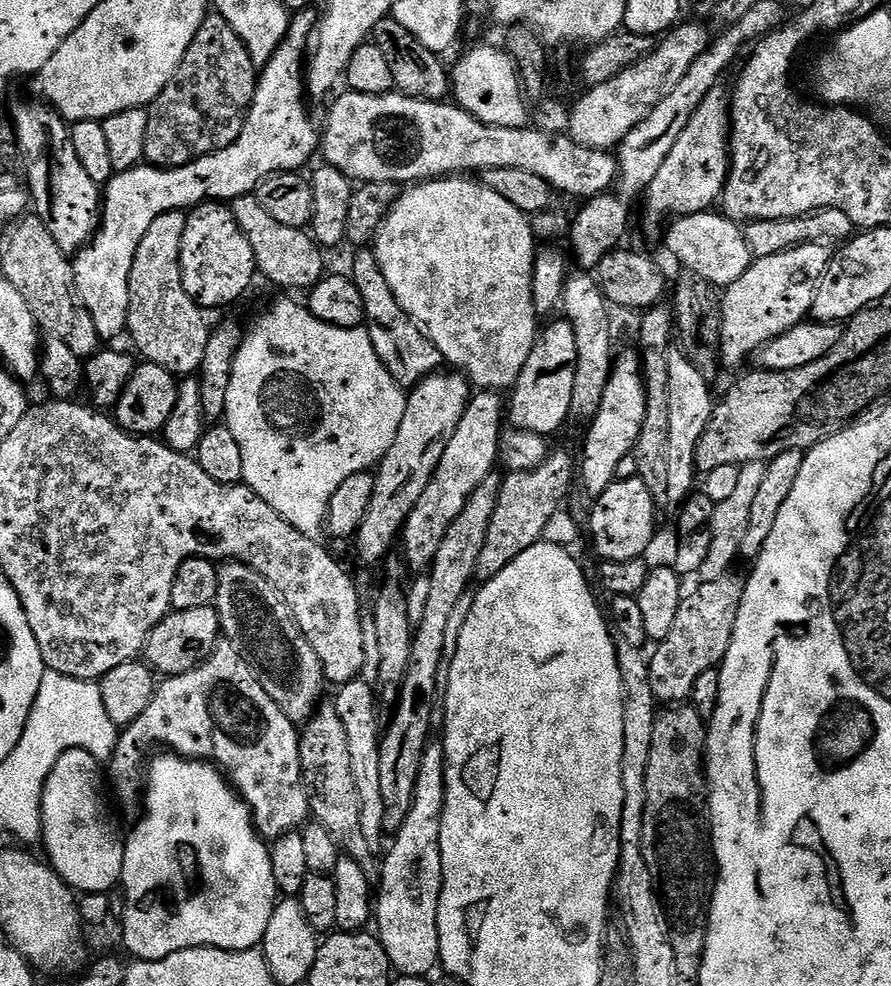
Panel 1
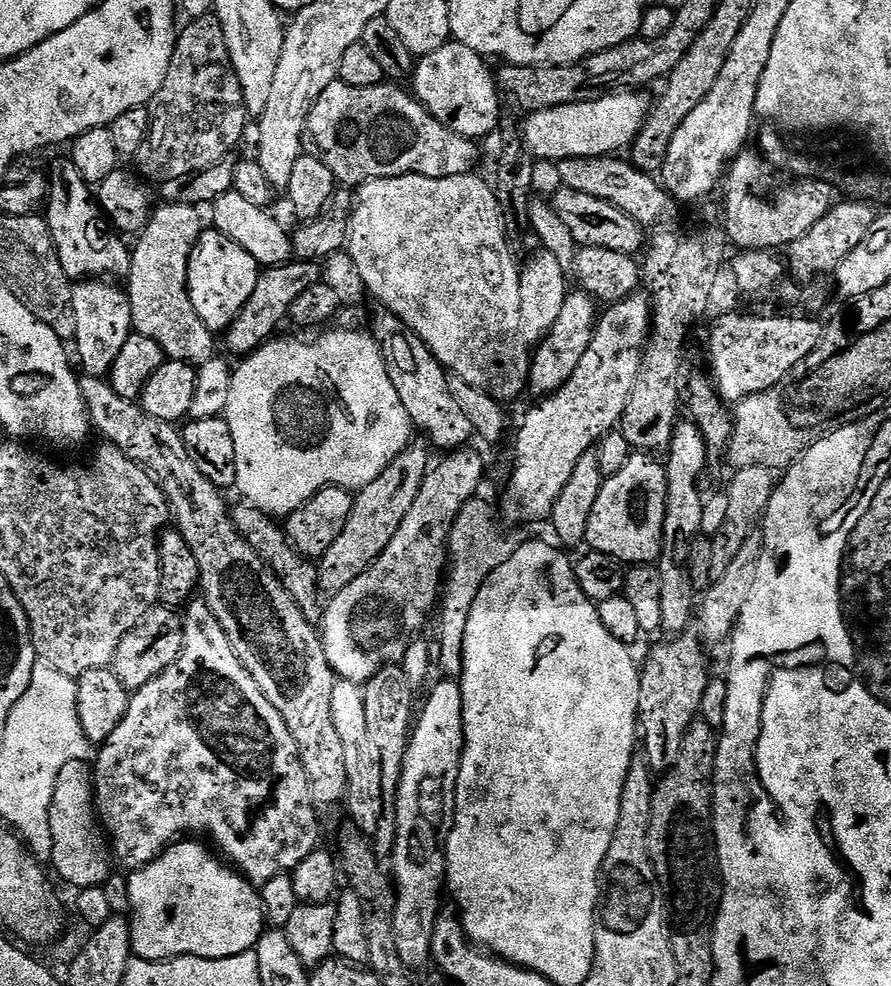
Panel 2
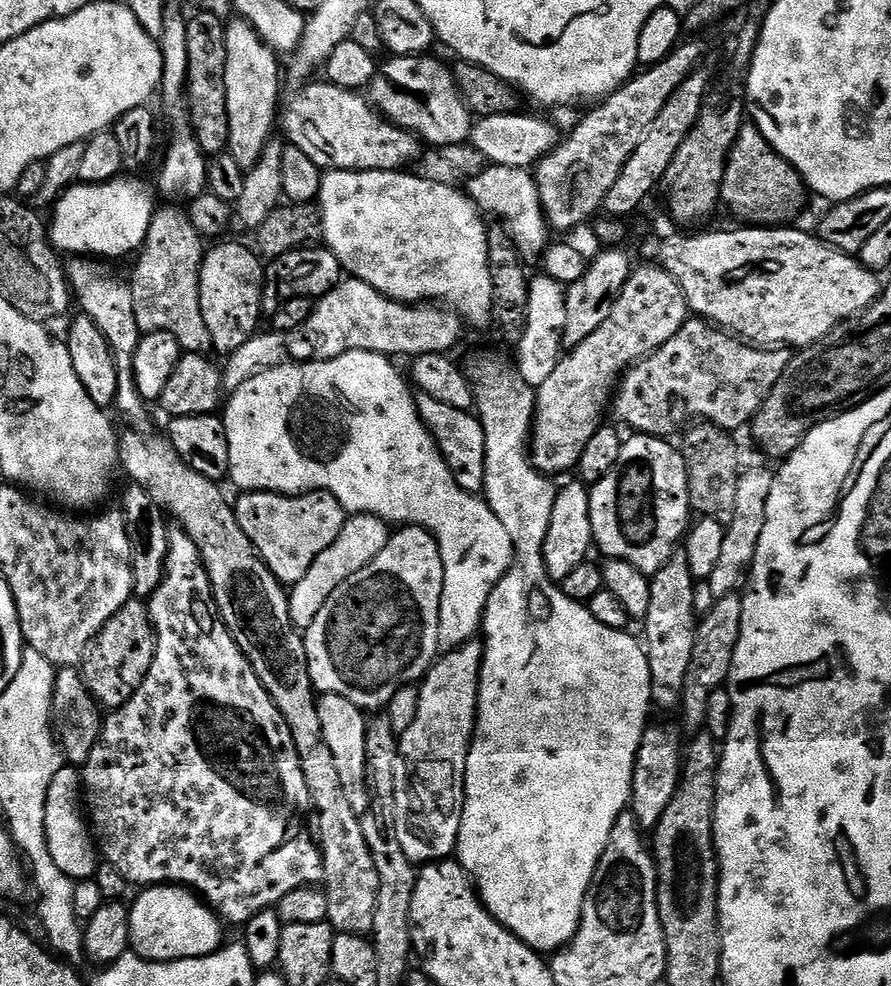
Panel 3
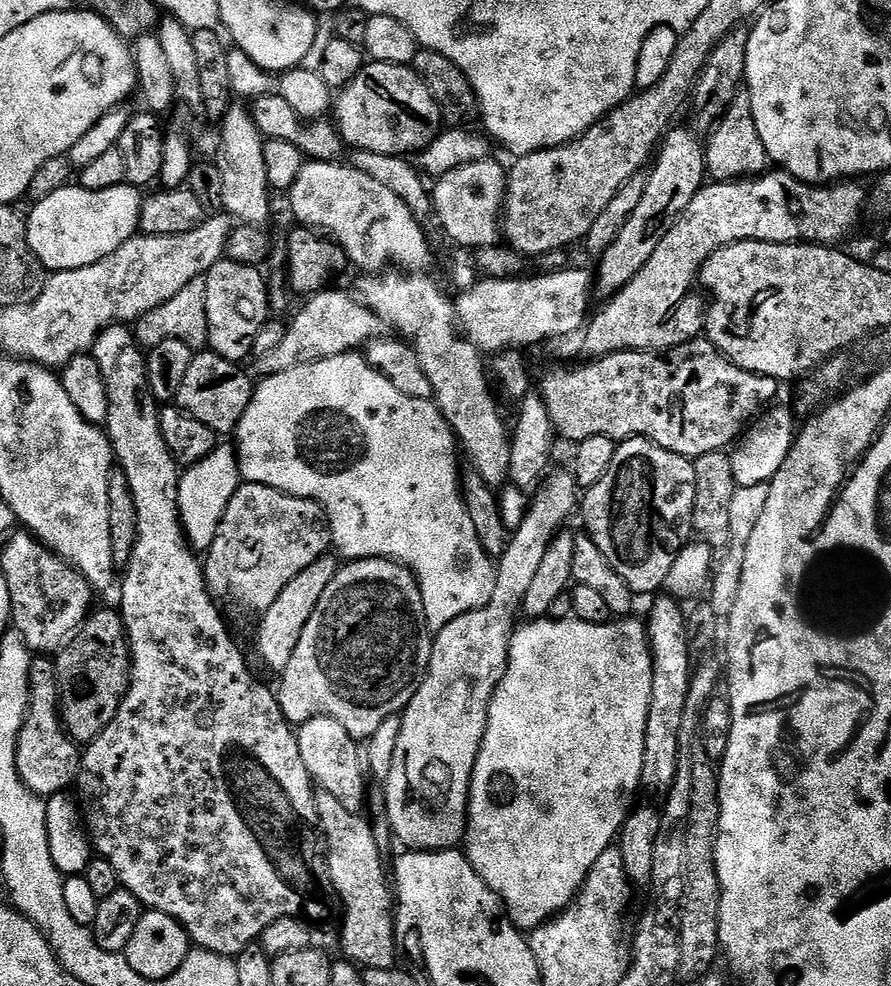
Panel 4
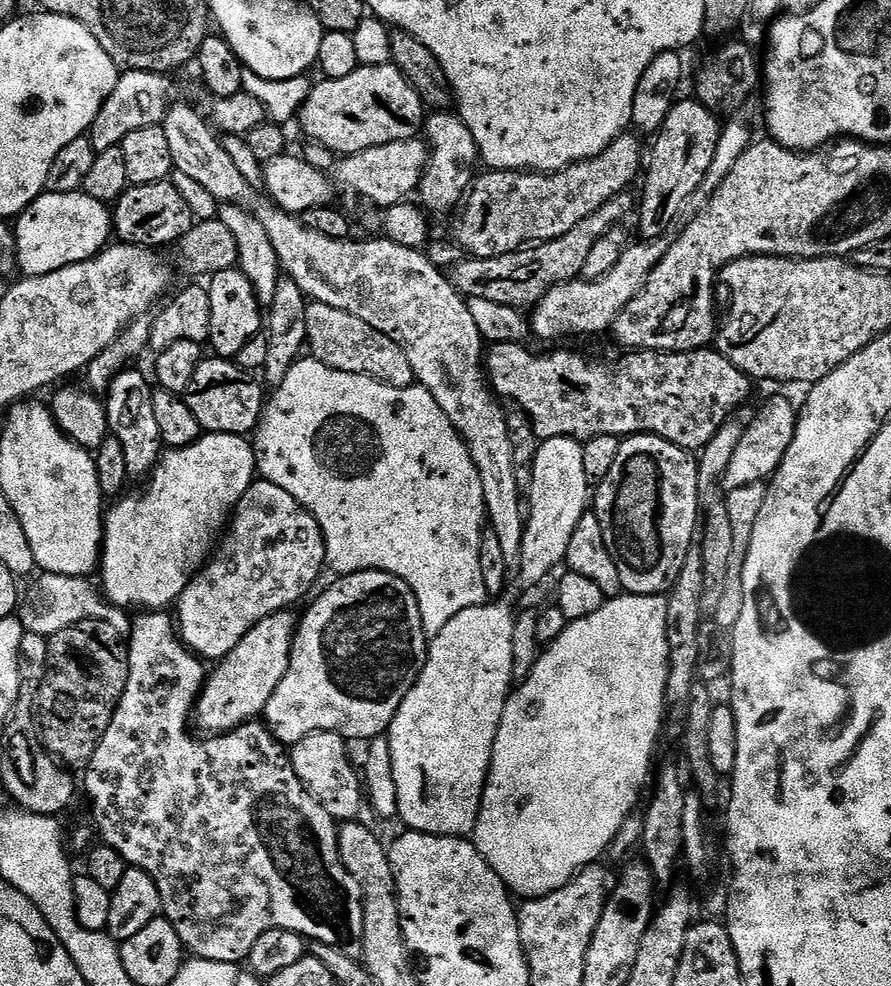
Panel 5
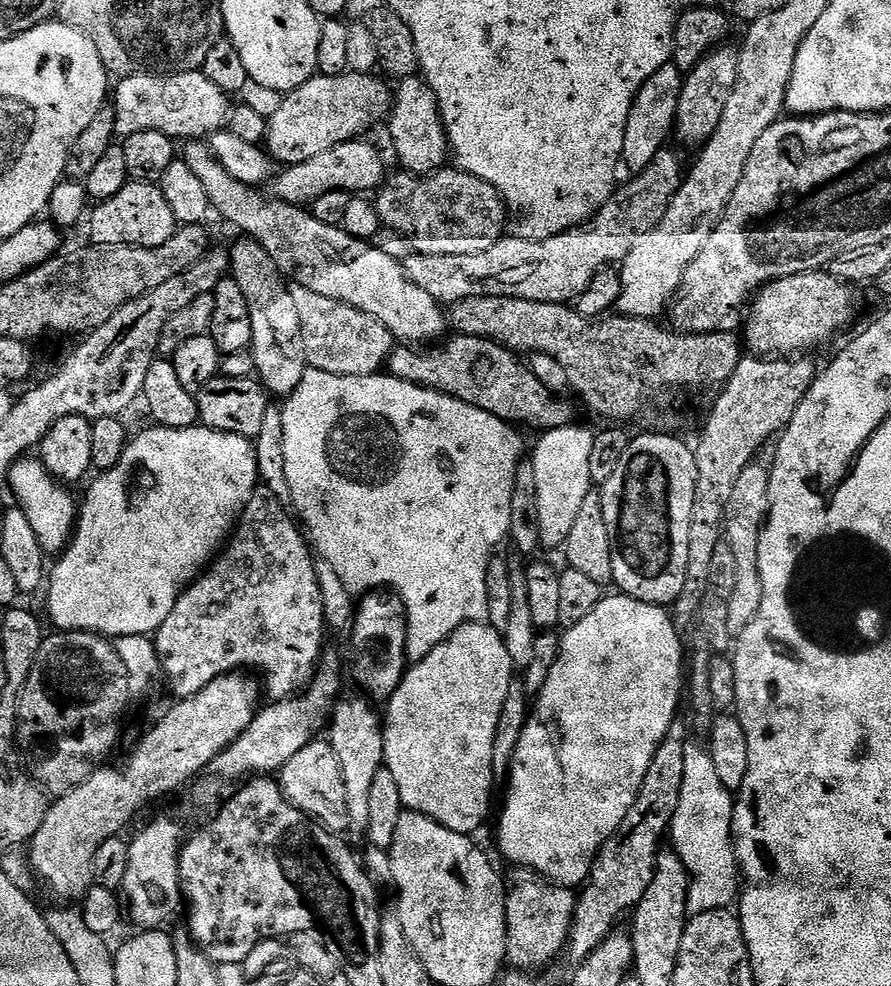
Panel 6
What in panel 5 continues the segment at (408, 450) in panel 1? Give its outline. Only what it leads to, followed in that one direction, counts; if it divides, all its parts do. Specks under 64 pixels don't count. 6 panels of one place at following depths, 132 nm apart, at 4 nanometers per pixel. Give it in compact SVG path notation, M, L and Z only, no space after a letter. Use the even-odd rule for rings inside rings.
M285 610L262 618L262 622L250 629L246 638L242 638L242 642L238 642L238 646L213 667L216 669L207 673L194 709L195 723L200 723L205 733L229 732L239 724L255 721L263 713L290 666L292 639L298 627L298 616L294 613Z

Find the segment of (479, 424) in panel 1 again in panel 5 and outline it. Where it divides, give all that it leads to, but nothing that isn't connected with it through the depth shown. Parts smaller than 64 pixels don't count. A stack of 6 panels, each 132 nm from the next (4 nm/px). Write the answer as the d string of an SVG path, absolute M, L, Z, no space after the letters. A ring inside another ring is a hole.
M355 572L333 581L309 606L308 613L299 617L286 678L278 682L274 698L262 713L272 735L285 746L315 732L338 732L349 741L361 742L385 735L428 657L430 638L424 633L422 610L418 610L418 598L405 580L389 572Z

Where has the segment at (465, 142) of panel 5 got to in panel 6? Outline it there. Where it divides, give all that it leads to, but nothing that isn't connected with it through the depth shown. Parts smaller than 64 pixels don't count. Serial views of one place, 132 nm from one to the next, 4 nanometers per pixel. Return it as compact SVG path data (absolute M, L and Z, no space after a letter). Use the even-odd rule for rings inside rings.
M423 75L408 76L395 85L392 111L386 121L392 148L400 159L399 167L414 176L431 176L449 163L448 137L444 135L444 123L436 95L425 82Z

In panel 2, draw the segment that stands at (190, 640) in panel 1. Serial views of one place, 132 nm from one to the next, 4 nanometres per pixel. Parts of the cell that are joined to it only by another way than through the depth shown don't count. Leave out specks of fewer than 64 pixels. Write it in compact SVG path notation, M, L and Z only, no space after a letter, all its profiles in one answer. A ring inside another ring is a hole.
M167 606L151 608L144 620L134 626L118 644L118 650L111 662L111 669L124 688L135 690L146 686L158 674L162 674L182 654L184 649L184 622L179 611Z

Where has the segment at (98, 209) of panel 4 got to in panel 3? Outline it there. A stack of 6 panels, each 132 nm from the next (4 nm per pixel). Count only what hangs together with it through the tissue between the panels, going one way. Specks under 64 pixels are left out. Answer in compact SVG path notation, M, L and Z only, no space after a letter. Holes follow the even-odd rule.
M128 174L123 178L117 178L105 184L75 183L66 189L56 201L52 212L52 224L50 220L50 239L52 247L57 253L71 254L85 258L108 258L104 256L128 256L139 253L144 246L144 240L148 237L150 222L154 218L158 207L158 196L153 185L144 180L136 180L135 175Z

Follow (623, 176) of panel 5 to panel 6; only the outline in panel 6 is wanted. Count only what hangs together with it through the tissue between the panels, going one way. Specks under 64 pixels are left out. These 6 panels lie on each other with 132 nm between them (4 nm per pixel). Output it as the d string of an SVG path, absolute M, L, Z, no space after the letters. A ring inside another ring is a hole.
M400 170L397 176L389 175L374 196L377 217L383 227L402 234L414 246L416 254L482 254L482 250L490 250L490 246L504 239L504 223L507 220L509 223L510 213L504 199L488 182L474 178L468 172L448 171L434 172L431 176L414 176Z

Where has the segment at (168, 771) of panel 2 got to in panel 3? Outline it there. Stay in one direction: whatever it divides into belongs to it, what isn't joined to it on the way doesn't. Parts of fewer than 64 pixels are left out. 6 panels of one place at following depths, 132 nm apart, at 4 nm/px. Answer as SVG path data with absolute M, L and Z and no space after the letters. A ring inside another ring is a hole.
M172 526L168 529L168 557L166 558L166 566L164 567L164 580L158 586L158 590L155 594L147 601L147 605L148 613L152 619L152 625L156 628L156 653L154 654L154 662L150 666L150 670L146 674L142 686L138 686L138 690L130 698L130 702L126 702L120 708L107 713L106 719L103 721L100 729L100 737L97 739L97 744L90 752L89 760L82 766L82 796L86 801L86 816L90 821L92 835L103 863L114 866L114 870L118 870L118 874L122 874L122 878L126 878L129 885L136 886L136 884L140 884L139 886L155 886L157 884L179 884L181 888L187 888L207 901L229 925L232 923L237 924L237 926L243 926L251 922L258 914L275 909L277 905L279 905L280 900L286 898L286 894L290 894L290 890L316 886L323 881L324 866L320 862L320 845L314 839L314 832L310 827L312 799L310 798L310 790L306 786L306 774L302 772L302 762L300 761L298 750L294 746L294 738L290 734L288 723L282 718L278 706L272 701L270 694L262 686L258 674L254 674L254 670L250 666L246 654L242 654L238 642L234 642L230 630L224 625L224 619L220 617L220 611L218 610L216 599L212 593L212 587L210 586L210 578L206 574L206 566L198 554L198 546L194 546L194 542L190 542L188 535L178 526Z

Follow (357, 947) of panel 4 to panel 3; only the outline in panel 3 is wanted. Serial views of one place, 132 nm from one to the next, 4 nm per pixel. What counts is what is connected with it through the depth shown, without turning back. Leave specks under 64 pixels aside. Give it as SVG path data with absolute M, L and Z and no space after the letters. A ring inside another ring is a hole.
M128 430L119 437L120 454L118 464L121 469L128 471L128 480L142 486L150 494L156 505L164 509L165 513L183 532L188 535L190 542L198 546L198 554L206 566L206 574L210 578L212 593L224 619L224 625L230 630L234 642L246 654L254 674L262 682L262 686L270 694L270 698L278 706L282 718L288 723L290 734L294 738L294 746L300 755L302 772L306 774L306 786L310 790L312 808L314 809L314 832L320 845L320 862L324 866L322 887L328 893L328 918L337 932L362 936L371 933L374 926L374 910L378 906L378 866L374 866L374 858L370 854L370 846L366 842L365 825L360 825L361 817L350 806L346 799L348 791L342 786L342 778L338 776L338 766L334 764L334 754L330 754L330 746L326 746L322 734L322 722L318 718L318 693L312 686L306 646L301 629L294 627L290 618L288 605L288 592L285 585L262 562L260 555L242 528L238 526L236 509L224 497L224 492L217 481L198 474L174 450L174 446L163 435L144 437L140 430Z

